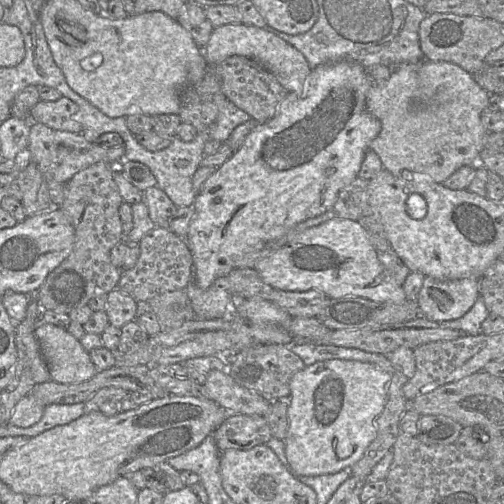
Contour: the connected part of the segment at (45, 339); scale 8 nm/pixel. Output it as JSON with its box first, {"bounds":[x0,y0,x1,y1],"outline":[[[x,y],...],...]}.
{"bounds":[34,323,98,384],"outline":[[[45,323],[35,328],[34,335],[52,381],[77,384],[88,381],[98,373],[89,353],[66,329]]]}

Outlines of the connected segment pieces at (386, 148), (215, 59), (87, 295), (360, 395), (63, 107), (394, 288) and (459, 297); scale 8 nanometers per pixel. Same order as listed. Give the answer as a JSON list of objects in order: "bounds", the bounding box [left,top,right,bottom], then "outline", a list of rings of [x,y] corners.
[{"bounds":[366,60,490,183],"outline":[[[423,60],[392,68],[388,80],[373,83],[366,97],[367,111],[381,123],[380,133],[369,149],[380,158],[384,169],[403,178],[427,179],[443,183],[463,165],[472,165],[482,155],[487,131],[482,113],[490,94],[481,88],[471,75],[460,66],[443,61]]]},{"bounds":[203,23,311,93],"outline":[[[240,23],[215,27],[203,51],[209,66],[219,64],[233,55],[250,58],[272,73],[288,93],[301,93],[311,72],[306,58],[300,51],[280,37],[253,25]]]},{"bounds":[34,162,124,319],"outline":[[[97,162],[77,172],[65,184],[64,201],[61,205],[61,209],[67,215],[67,217],[69,218],[69,220],[71,221],[75,229],[74,245],[73,245],[73,249],[70,255],[56,269],[54,269],[50,274],[48,274],[48,276],[46,277],[42,285],[39,287],[37,292],[34,293],[37,296],[38,304],[39,304],[39,319],[40,319],[40,308],[42,308],[42,306],[46,310],[52,310],[58,313],[68,314],[73,309],[86,305],[91,298],[102,295],[102,294],[108,294],[110,291],[118,287],[118,283],[122,275],[122,270],[121,268],[118,268],[111,263],[110,251],[113,248],[113,246],[115,246],[116,244],[122,241],[122,225],[121,225],[121,220],[119,216],[119,207],[124,202],[124,200],[121,197],[119,190],[117,188],[117,185],[115,184],[113,180],[114,171],[115,171],[115,166],[113,164],[110,164],[107,162]]]},{"bounds":[285,359,391,476],"outline":[[[332,359],[316,362],[294,374],[290,381],[289,426],[285,454],[289,469],[298,476],[334,474],[360,459],[377,433],[377,419],[387,399],[391,375],[370,363]]]},{"bounds":[30,96,82,134],"outline":[[[64,96],[56,101],[40,100],[30,110],[30,121],[60,131],[77,134],[82,131],[78,105]]]},{"bounds":[254,218,407,304],"outline":[[[334,218],[303,231],[271,255],[257,262],[254,269],[265,283],[277,290],[293,292],[314,290],[326,294],[331,299],[357,296],[396,304],[407,300],[403,286],[398,285],[381,264],[376,249],[361,225],[350,219]]]},{"bounds":[417,276,480,324],"outline":[[[425,276],[417,299],[420,314],[438,324],[461,318],[480,296],[479,281],[475,277],[438,280]]]}]

